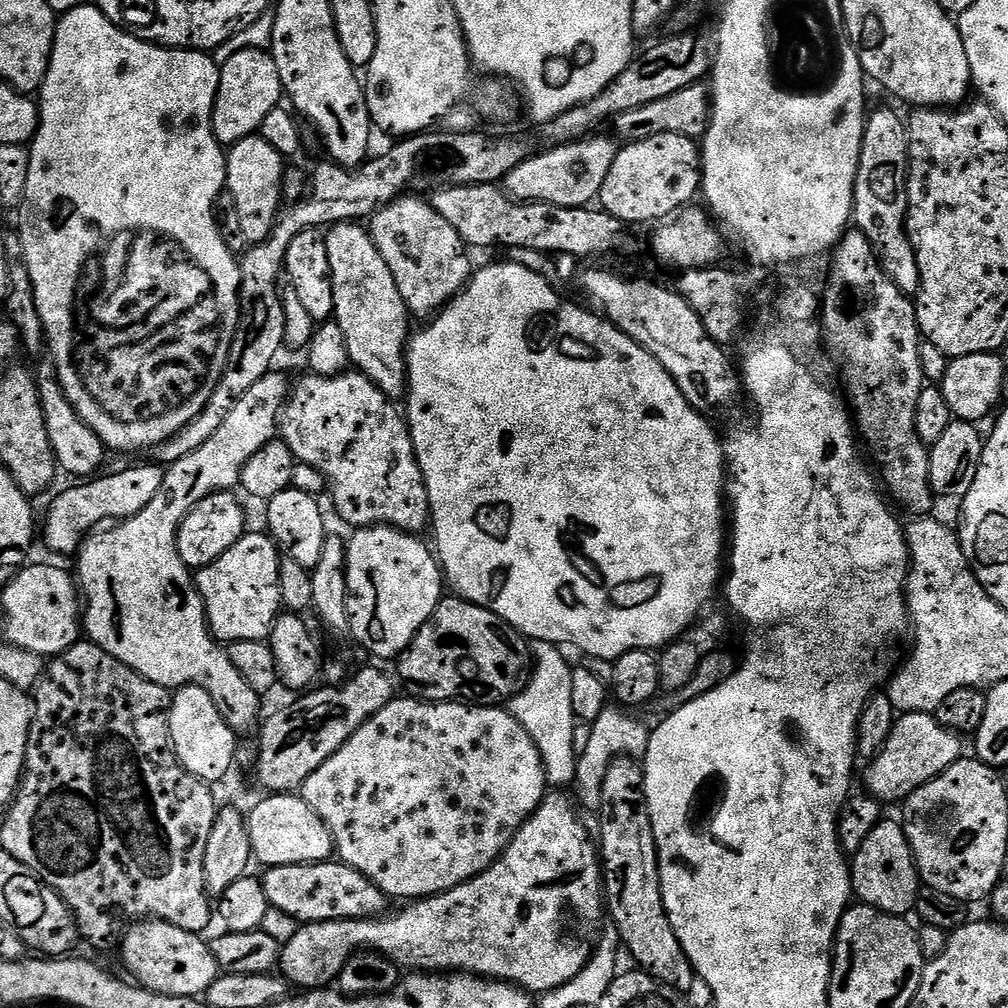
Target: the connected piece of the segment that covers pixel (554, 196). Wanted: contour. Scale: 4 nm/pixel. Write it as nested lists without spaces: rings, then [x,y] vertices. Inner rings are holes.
[[[582,139],[563,146],[544,150],[541,156],[529,155],[510,174],[506,174],[502,187],[511,199],[522,204],[545,204],[562,208],[586,208],[599,197],[602,182],[610,174],[610,166],[618,151],[618,144],[612,140]]]

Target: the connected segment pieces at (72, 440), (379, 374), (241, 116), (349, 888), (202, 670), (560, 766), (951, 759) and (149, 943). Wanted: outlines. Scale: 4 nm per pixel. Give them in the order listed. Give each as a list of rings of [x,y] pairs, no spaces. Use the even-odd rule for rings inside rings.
[[[44,358],[38,368],[38,387],[40,389],[40,404],[44,407],[44,421],[46,422],[46,434],[50,438],[52,452],[56,456],[56,462],[61,473],[68,476],[80,476],[76,478],[92,478],[101,471],[104,464],[106,449],[102,438],[78,418],[74,406],[70,406],[70,398],[62,390],[62,386],[56,381],[56,368],[51,359]]]
[[[356,222],[337,224],[327,233],[326,254],[330,254],[334,286],[334,323],[346,334],[351,367],[370,378],[382,394],[389,398],[403,397],[408,383],[406,349],[410,339],[410,313],[402,294],[398,294],[386,258],[378,254],[369,229]]]
[[[247,48],[220,65],[220,85],[212,111],[212,129],[221,146],[231,146],[246,137],[259,133],[266,114],[282,100],[278,66],[271,55],[258,48]]]
[[[343,862],[323,864],[291,864],[269,868],[262,883],[269,905],[275,911],[301,925],[321,924],[331,920],[366,920],[376,918],[390,904],[389,897],[374,882]]]
[[[279,370],[267,372],[258,378],[258,382],[254,382],[254,386],[250,386],[250,390],[246,390],[246,395],[238,401],[238,406],[230,410],[226,422],[222,422],[222,426],[210,437],[210,442],[206,442],[202,450],[186,454],[186,458],[165,471],[162,486],[158,486],[158,494],[154,494],[150,506],[146,506],[136,516],[109,527],[112,528],[109,532],[100,530],[89,535],[80,545],[78,553],[82,628],[87,639],[158,686],[169,690],[198,686],[206,690],[206,694],[214,698],[214,706],[218,706],[218,714],[222,714],[226,726],[230,726],[237,734],[257,727],[256,715],[260,712],[262,696],[255,692],[250,682],[246,682],[246,678],[242,678],[238,666],[230,662],[225,645],[213,636],[208,627],[208,615],[204,613],[204,603],[196,589],[193,569],[188,568],[186,562],[182,562],[182,554],[178,554],[178,530],[186,514],[190,514],[198,502],[210,498],[210,494],[215,492],[233,491],[239,485],[246,462],[250,462],[250,458],[254,458],[262,446],[277,439],[278,417],[284,411],[289,396],[290,380],[288,384],[287,378]]]
[[[545,640],[530,644],[534,667],[528,684],[506,705],[506,711],[530,734],[544,763],[544,777],[556,790],[568,790],[576,781],[577,756],[574,752],[574,730],[578,725],[570,699],[573,665],[563,656],[557,645]]]
[[[905,712],[895,721],[888,741],[878,755],[871,761],[868,768],[867,795],[885,805],[907,800],[914,790],[929,784],[936,776],[956,764],[962,758],[960,752],[961,737],[943,728],[933,713]],[[888,803],[888,804],[887,804]]]
[[[152,920],[151,922],[140,922],[129,927],[123,933],[122,943],[119,945],[120,956],[128,967],[128,972],[133,976],[139,987],[148,989],[149,992],[161,992],[163,996],[191,996],[193,998],[203,997],[214,981],[222,975],[218,962],[214,958],[209,941],[203,935],[195,932],[187,932],[167,924],[165,920]]]

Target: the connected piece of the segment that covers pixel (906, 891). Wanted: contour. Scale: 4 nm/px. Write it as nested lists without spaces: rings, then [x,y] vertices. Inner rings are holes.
[[[888,818],[881,819],[870,838],[862,842],[862,850],[851,857],[852,891],[859,903],[887,912],[890,916],[907,917],[915,909],[916,898],[920,894],[922,881],[916,870],[916,859],[912,857],[912,847],[903,827]]]

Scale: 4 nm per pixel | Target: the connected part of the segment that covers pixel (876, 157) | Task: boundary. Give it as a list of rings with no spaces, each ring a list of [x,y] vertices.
[[[880,108],[871,113],[870,120],[876,123],[880,132],[865,131],[864,144],[860,148],[860,169],[856,175],[856,199],[854,201],[854,224],[864,233],[876,249],[876,255],[888,277],[896,283],[906,294],[915,294],[920,291],[920,271],[916,265],[916,255],[912,244],[908,240],[906,221],[908,218],[908,142],[903,131],[884,132],[891,124],[896,124],[900,116],[888,108]]]

